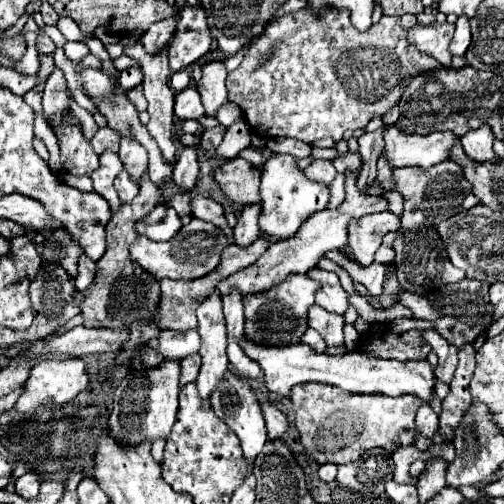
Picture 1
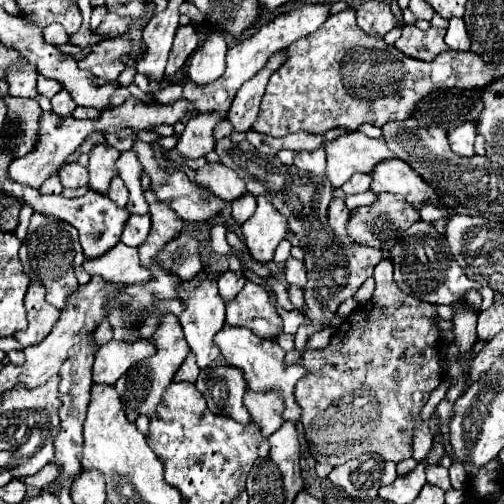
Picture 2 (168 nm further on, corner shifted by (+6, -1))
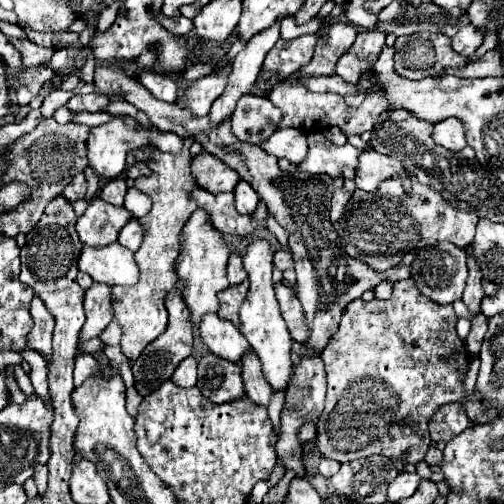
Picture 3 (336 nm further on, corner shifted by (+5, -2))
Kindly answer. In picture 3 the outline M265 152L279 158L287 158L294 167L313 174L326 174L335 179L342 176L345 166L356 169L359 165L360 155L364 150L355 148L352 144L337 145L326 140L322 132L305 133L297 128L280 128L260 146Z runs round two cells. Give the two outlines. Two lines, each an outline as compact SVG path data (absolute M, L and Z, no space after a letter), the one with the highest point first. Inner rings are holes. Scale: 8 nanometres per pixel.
M280 128L260 146L265 152L279 158L287 158L294 167L299 167L308 155L308 133L297 128Z
M322 132L308 133L308 155L298 169L313 174L326 174L335 179L345 166L356 169L364 150L352 144L337 145L326 140Z

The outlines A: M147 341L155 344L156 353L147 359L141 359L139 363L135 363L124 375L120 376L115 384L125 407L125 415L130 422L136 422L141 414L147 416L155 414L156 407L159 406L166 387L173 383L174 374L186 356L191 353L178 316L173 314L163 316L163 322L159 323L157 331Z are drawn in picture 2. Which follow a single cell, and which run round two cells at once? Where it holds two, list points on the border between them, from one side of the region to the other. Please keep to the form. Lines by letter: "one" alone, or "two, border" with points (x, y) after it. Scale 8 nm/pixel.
A: one

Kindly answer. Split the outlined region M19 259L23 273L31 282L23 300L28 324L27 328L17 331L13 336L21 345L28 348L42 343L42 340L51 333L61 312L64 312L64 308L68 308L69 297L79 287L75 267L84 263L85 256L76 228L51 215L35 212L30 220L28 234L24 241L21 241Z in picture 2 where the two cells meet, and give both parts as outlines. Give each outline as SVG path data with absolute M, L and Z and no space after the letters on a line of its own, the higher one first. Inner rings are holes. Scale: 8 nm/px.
M35 212L30 220L28 234L21 241L19 259L23 273L30 278L30 282L37 281L44 285L46 302L64 312L64 308L68 308L69 297L79 287L75 267L85 261L78 230L61 219Z
M37 281L29 283L23 303L27 311L27 328L17 331L13 336L21 345L28 348L42 343L42 340L48 337L61 312L46 302L45 287Z

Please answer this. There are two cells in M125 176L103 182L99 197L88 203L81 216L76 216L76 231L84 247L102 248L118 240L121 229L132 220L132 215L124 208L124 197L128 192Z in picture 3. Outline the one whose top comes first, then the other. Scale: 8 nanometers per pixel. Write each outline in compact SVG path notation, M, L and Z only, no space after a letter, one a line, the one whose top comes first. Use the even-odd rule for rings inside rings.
M125 176L117 177L117 179L103 182L100 188L98 198L113 204L113 206L124 207L124 197L128 192Z
M94 197L88 203L87 209L81 216L76 216L76 231L84 247L102 248L118 240L121 229L132 220L132 215L124 207L113 206L101 198Z

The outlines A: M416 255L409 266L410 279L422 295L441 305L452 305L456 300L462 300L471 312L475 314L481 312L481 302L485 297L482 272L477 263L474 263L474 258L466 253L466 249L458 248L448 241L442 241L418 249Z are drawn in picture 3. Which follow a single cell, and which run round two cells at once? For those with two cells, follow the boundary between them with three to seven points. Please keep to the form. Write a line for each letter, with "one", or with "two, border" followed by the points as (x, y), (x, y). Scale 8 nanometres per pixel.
A: two, border (467, 254), (465, 256), (467, 276), (460, 299)

